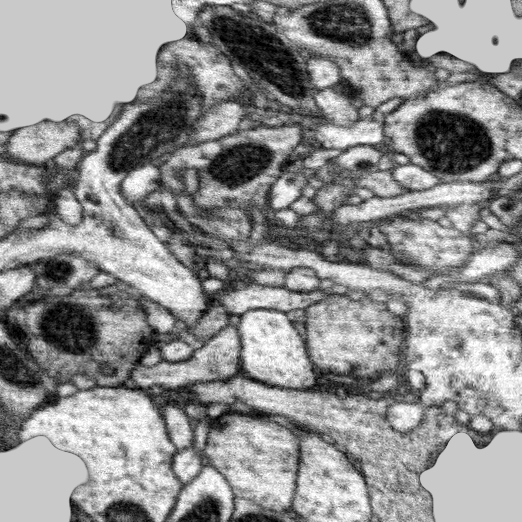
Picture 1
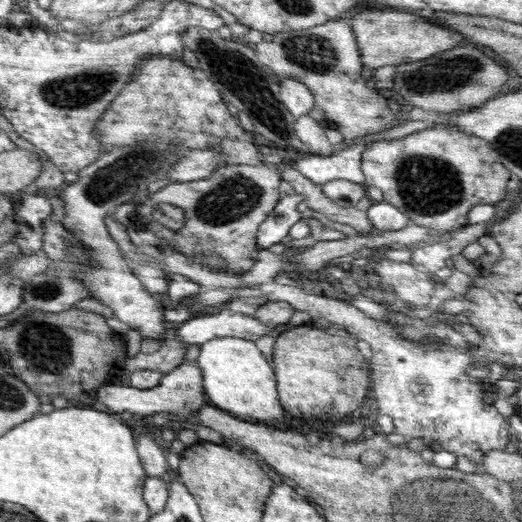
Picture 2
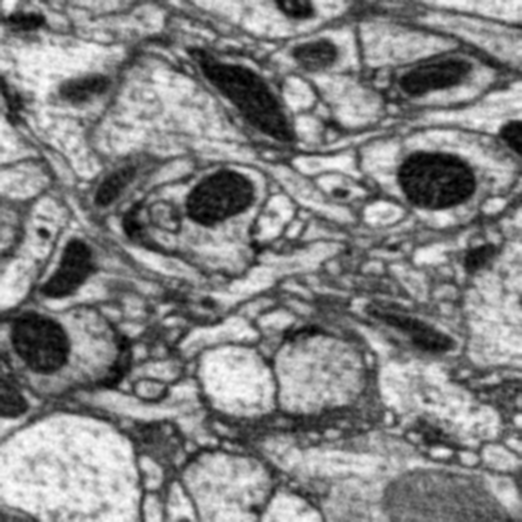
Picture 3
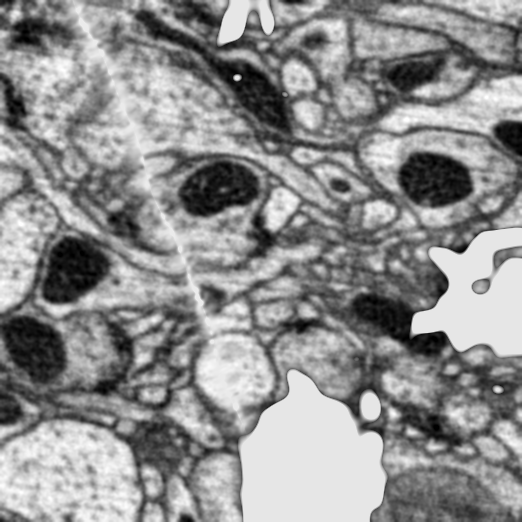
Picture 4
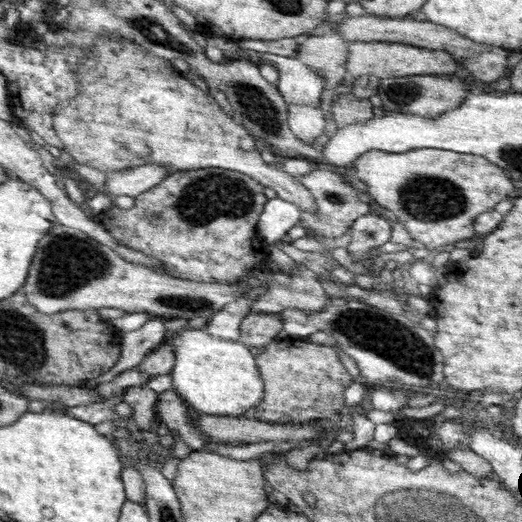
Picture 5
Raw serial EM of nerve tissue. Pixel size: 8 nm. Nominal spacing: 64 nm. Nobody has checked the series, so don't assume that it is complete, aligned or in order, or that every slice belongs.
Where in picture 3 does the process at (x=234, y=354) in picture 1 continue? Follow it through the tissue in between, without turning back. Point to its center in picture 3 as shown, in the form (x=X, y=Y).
(x=184, y=406)

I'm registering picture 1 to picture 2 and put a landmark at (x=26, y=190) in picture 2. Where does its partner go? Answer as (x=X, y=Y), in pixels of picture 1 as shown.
(x=47, y=162)

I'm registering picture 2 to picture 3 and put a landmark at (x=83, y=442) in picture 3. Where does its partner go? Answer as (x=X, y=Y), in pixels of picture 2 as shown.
(x=82, y=435)

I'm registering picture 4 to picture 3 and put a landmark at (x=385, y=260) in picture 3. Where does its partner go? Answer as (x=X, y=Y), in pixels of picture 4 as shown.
(x=384, y=257)

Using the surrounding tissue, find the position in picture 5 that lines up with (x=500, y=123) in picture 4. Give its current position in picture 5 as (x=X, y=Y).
(x=498, y=144)

